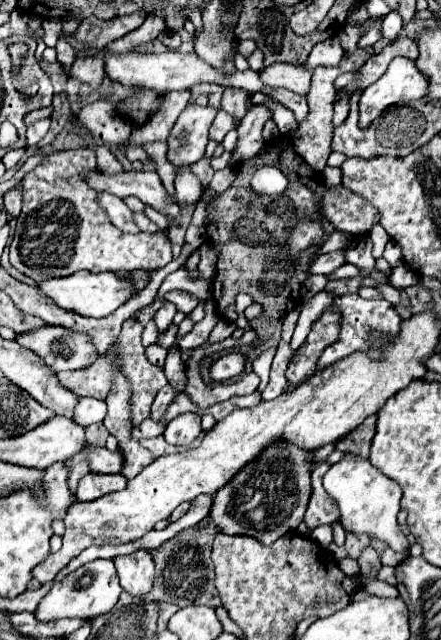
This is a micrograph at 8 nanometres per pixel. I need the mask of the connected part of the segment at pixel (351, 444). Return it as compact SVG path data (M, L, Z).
M370 415L354 431L350 431L346 437L342 437L336 443L336 449L352 451L352 453L358 453L362 457L368 457L370 455L370 443L374 437L374 425L376 425L376 415Z

